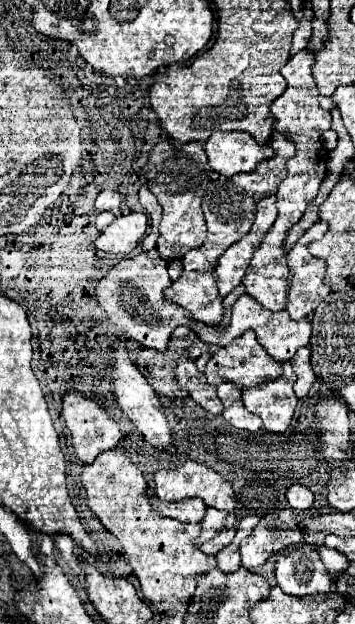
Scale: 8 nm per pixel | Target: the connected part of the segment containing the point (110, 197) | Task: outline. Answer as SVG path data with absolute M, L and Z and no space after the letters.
M101 191L97 201L95 201L95 207L99 211L113 211L113 209L119 209L121 207L121 195L117 191Z

